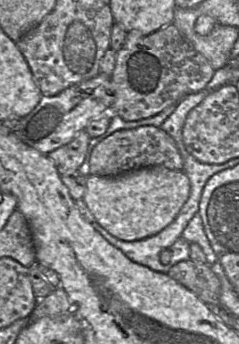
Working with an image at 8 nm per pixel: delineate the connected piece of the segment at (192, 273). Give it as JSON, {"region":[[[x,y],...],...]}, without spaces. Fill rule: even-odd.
{"region":[[[191,259],[181,261],[172,266],[167,274],[207,305],[219,302],[221,281],[208,263],[197,263]]]}

